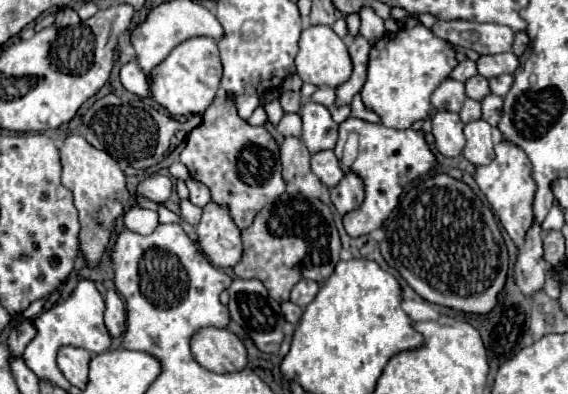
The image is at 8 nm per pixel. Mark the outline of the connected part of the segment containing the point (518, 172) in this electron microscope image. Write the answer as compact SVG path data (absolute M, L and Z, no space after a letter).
M501 140L495 146L495 154L497 156L495 156L495 160L491 164L475 168L473 180L477 182L479 190L489 200L493 212L501 220L503 228L507 230L507 234L511 236L515 246L521 248L523 240L525 240L525 234L533 224L533 196L535 196L535 190L537 190L537 184L535 184L533 176L531 176L531 162L529 162L527 154L519 146L515 146L515 144L507 142L507 140Z

